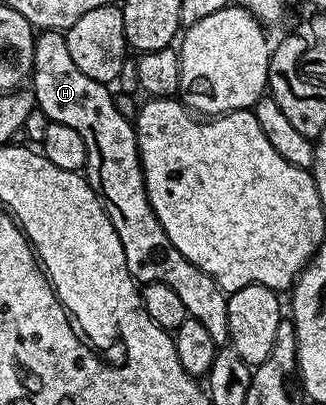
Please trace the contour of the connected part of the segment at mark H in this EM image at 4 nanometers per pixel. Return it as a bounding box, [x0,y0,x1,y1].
[33,29,228,344]

